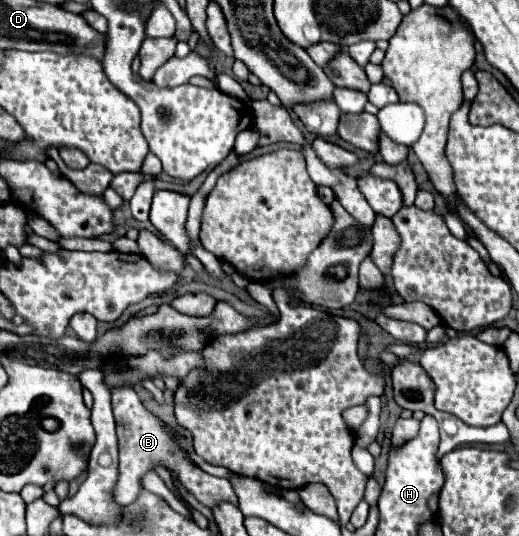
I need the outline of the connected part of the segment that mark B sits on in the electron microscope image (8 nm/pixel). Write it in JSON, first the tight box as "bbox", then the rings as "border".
{"bbox":[111,388,237,508],"border":[[[113,388],[111,390],[111,402],[113,402],[113,414],[115,414],[115,424],[117,424],[117,440],[119,440],[119,478],[117,478],[117,486],[113,488],[113,500],[119,506],[127,506],[127,504],[135,502],[137,494],[141,492],[141,482],[139,482],[141,476],[145,472],[153,470],[155,464],[161,464],[167,470],[171,470],[181,480],[181,484],[207,508],[213,508],[223,500],[237,504],[235,492],[233,492],[229,480],[227,478],[215,478],[215,476],[203,472],[201,468],[197,468],[187,458],[185,450],[181,450],[177,446],[177,442],[171,436],[171,430],[141,404],[141,400],[133,388]]]}

